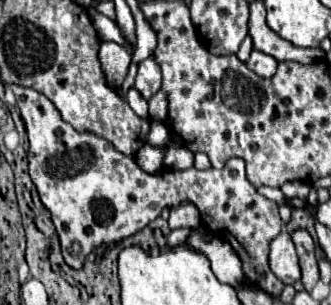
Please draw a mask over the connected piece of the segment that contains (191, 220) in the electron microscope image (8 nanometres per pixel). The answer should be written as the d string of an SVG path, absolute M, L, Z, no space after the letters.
M182 204L182 206L170 210L168 224L172 230L176 230L176 228L198 228L200 226L200 214L198 214L196 206Z

